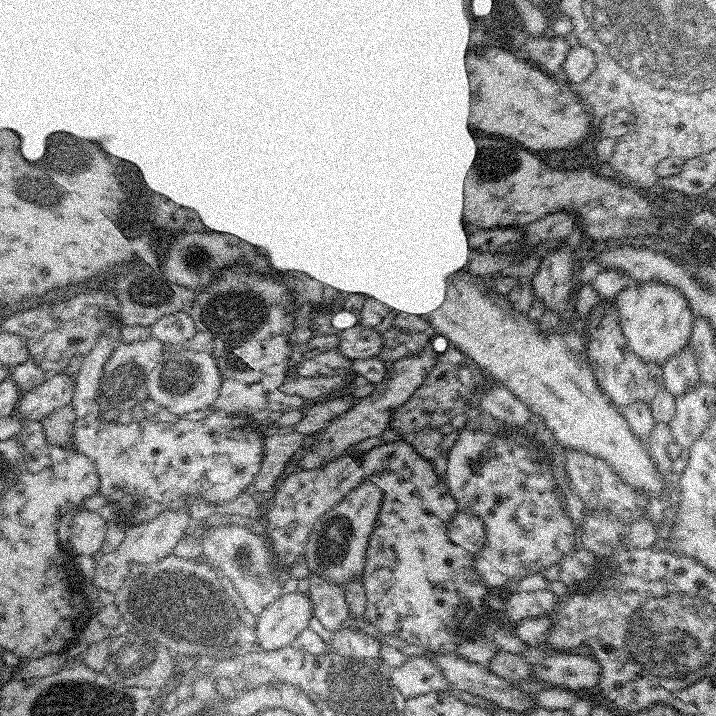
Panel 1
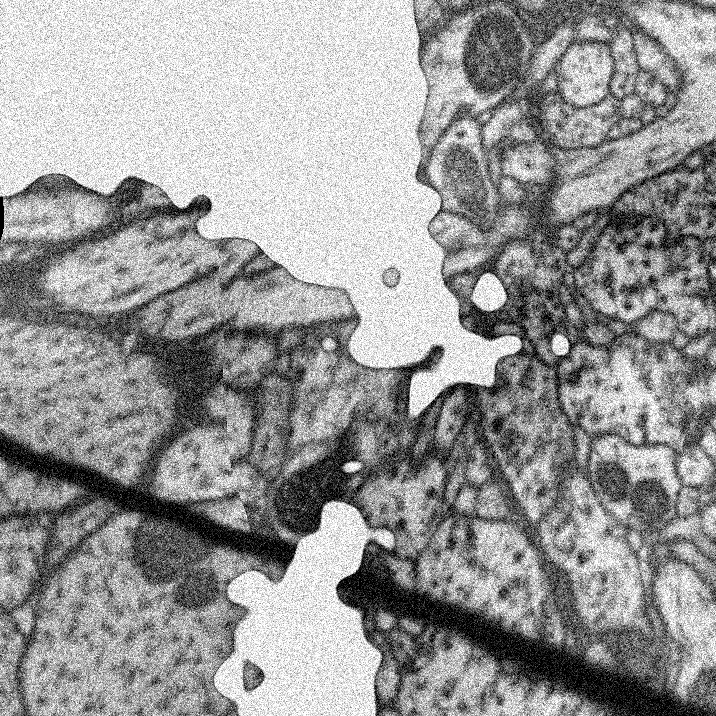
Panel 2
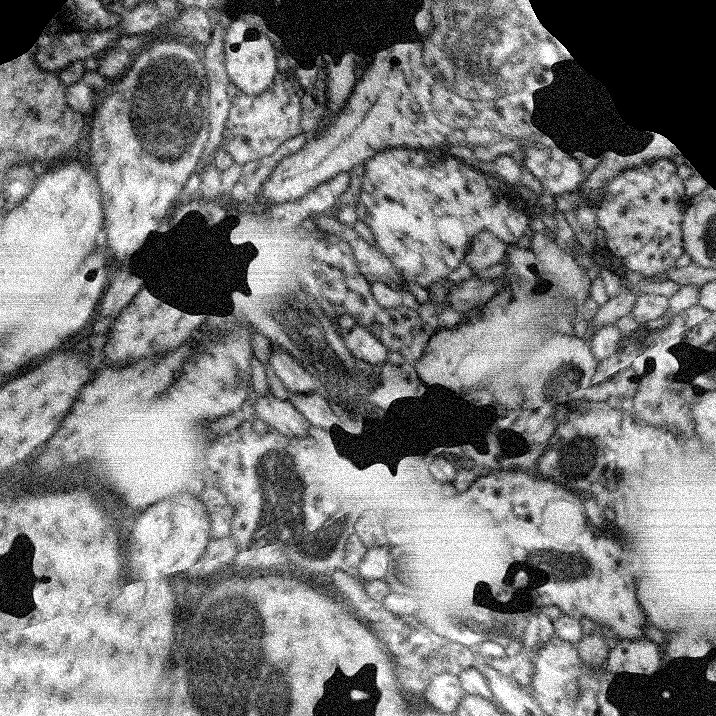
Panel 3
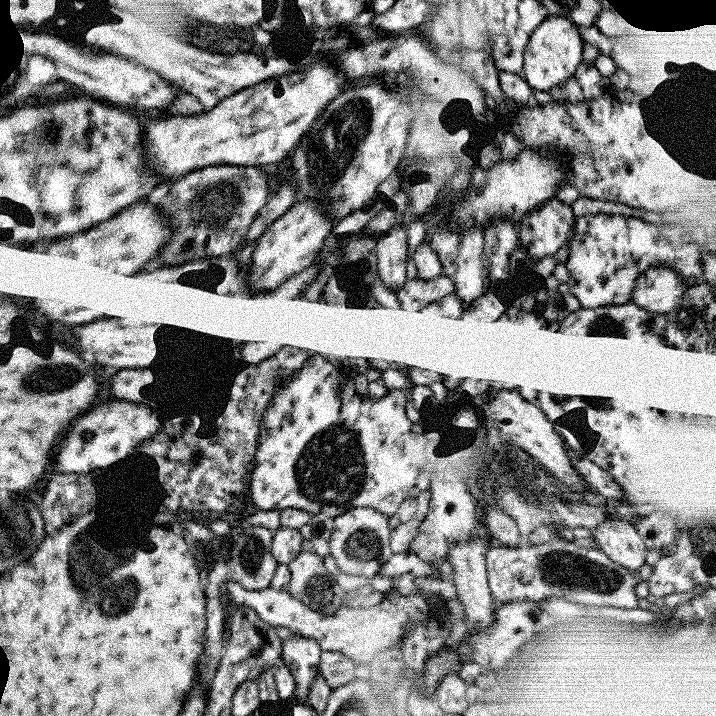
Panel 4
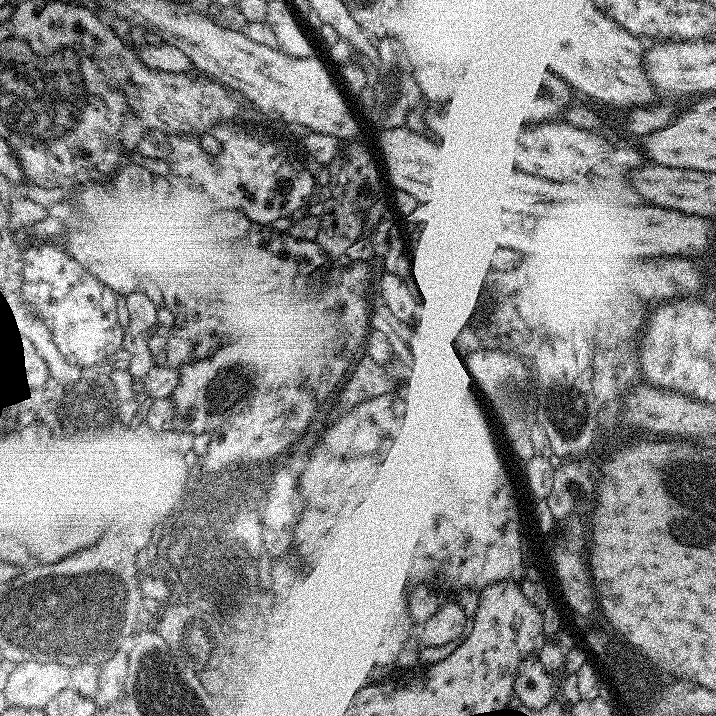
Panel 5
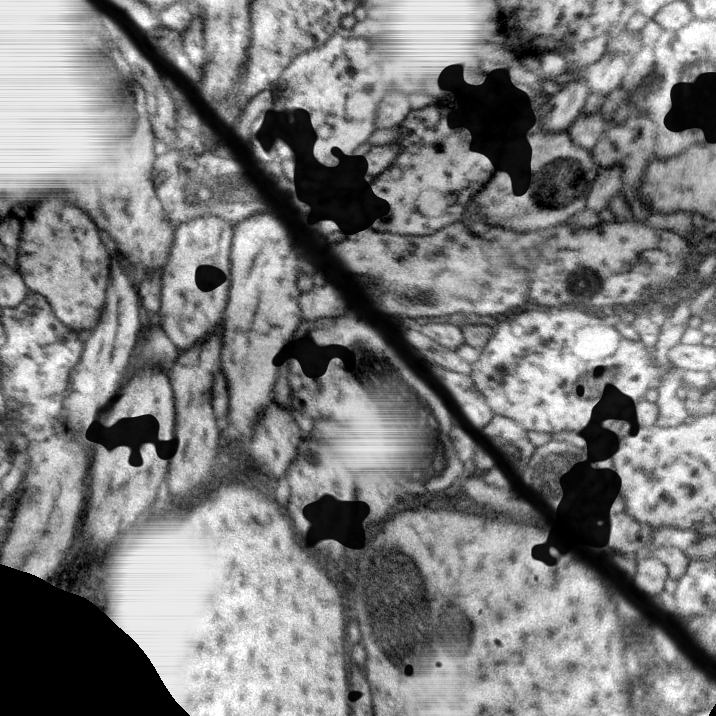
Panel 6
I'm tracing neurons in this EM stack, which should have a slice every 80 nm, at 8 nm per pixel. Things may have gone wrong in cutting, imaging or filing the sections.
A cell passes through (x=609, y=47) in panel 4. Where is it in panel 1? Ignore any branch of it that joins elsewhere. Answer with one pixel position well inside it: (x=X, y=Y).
(x=692, y=415)

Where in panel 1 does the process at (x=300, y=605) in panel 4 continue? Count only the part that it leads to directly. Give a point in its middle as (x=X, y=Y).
(x=149, y=468)

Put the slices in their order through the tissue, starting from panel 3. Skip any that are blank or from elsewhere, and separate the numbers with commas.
3, 6, 2, 5, 1, 4

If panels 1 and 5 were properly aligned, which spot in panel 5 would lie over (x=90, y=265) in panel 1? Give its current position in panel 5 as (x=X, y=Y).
(x=612, y=533)

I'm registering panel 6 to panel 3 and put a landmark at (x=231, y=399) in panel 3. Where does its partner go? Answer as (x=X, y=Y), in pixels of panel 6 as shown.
(x=285, y=309)

